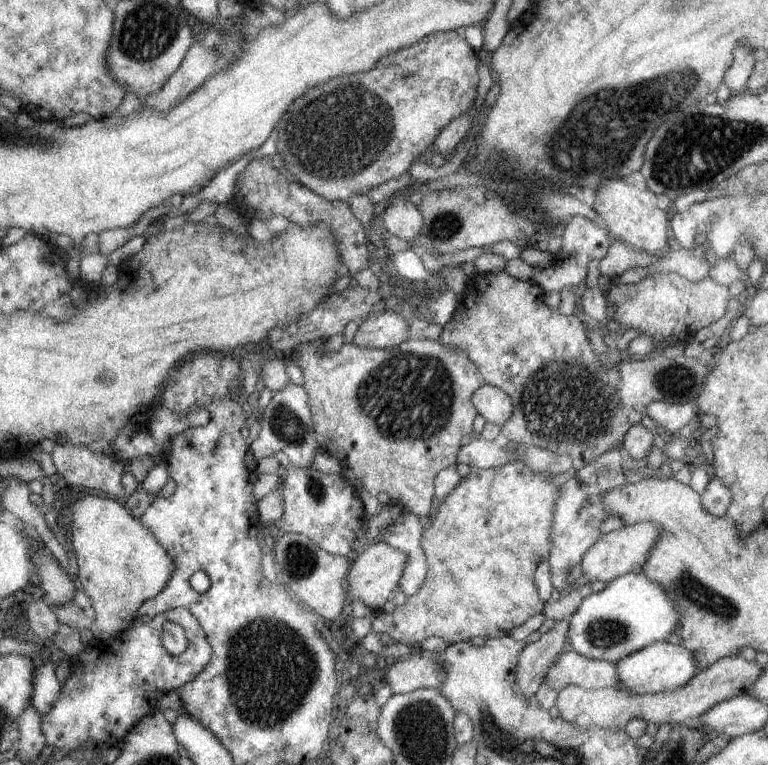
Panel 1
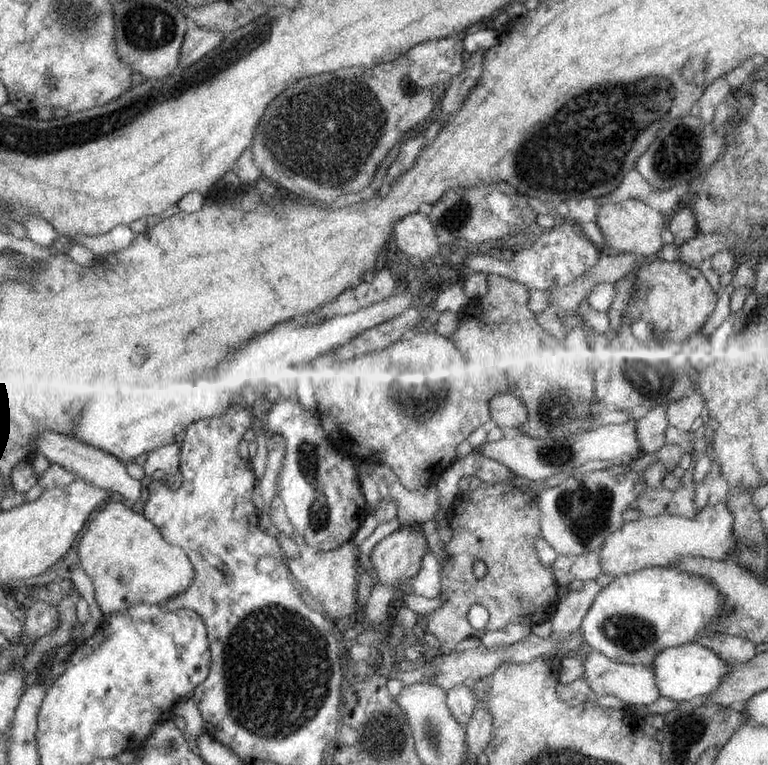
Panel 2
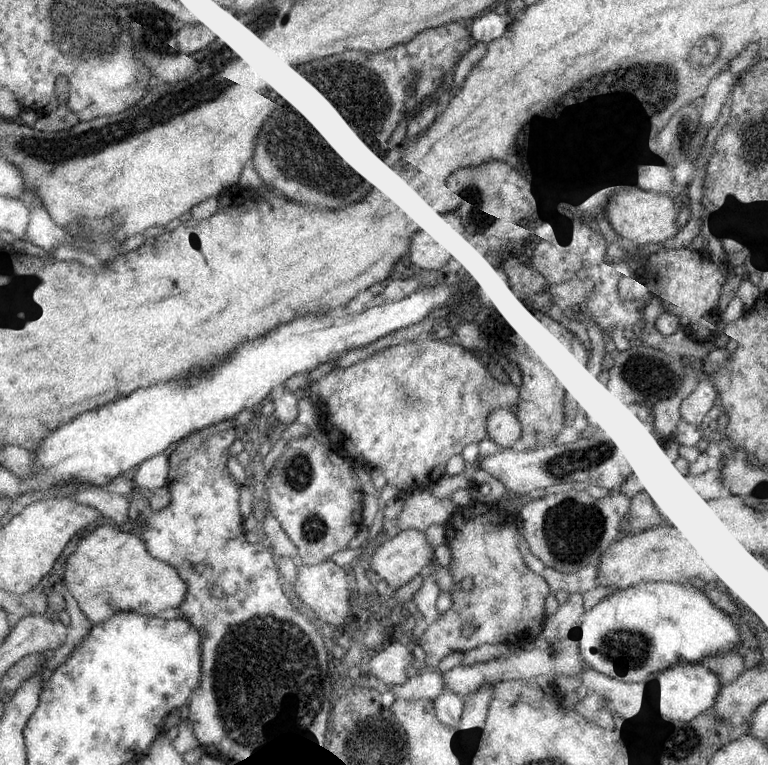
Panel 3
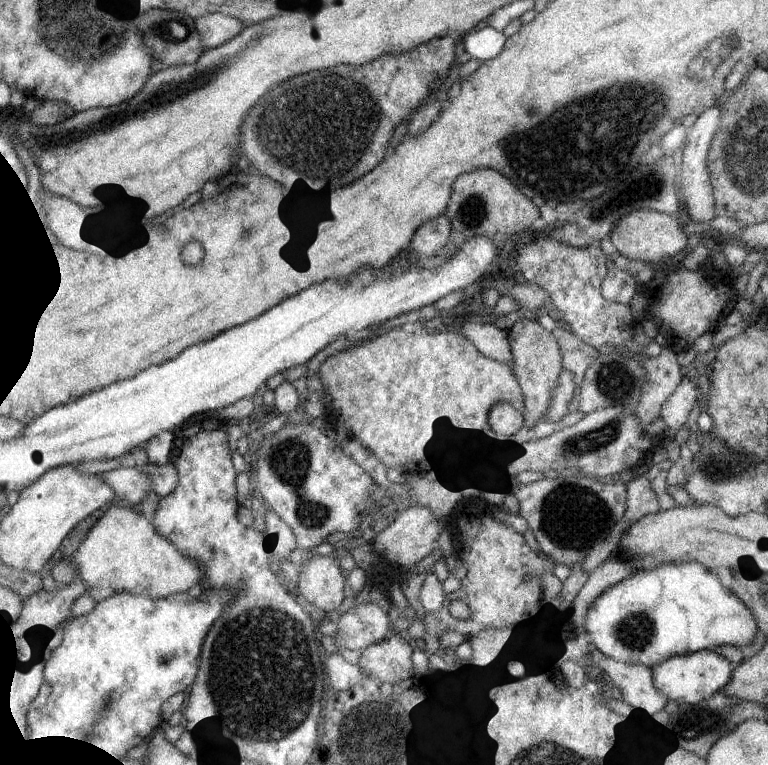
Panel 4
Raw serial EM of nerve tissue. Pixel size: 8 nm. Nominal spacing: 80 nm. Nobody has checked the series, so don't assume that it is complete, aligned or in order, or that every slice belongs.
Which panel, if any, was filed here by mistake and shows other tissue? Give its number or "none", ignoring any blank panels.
none

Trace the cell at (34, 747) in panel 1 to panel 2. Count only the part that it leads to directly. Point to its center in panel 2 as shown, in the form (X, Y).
(25, 758)

